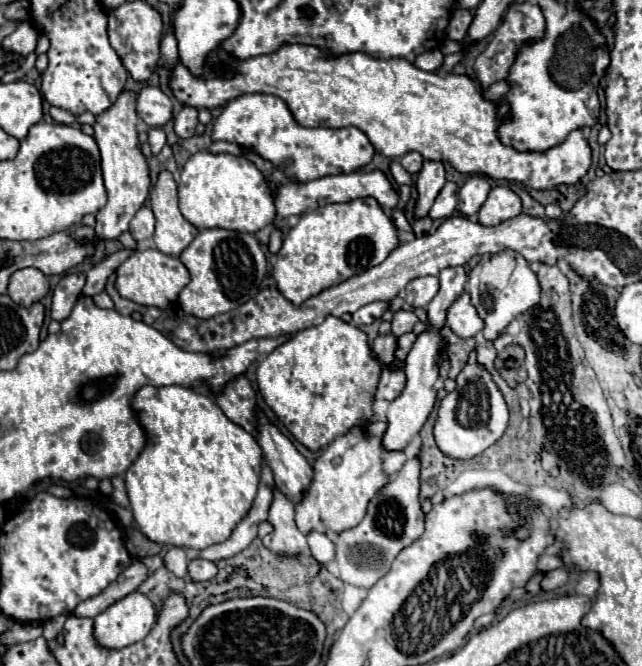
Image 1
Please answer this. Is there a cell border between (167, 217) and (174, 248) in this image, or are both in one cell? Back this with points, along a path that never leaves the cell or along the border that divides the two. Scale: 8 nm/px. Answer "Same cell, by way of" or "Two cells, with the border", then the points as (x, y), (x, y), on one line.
Same cell, by way of (163, 236)

